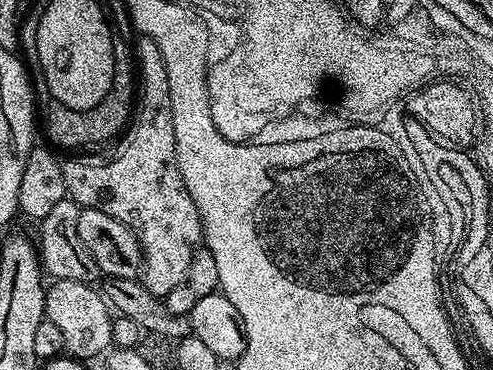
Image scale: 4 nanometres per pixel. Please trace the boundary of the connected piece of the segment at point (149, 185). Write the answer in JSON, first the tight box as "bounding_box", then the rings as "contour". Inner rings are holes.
{"bounding_box":[64,37,204,299],"contour":[[[140,37],[137,42],[134,45],[134,65],[138,70],[138,100],[130,128],[122,137],[124,146],[109,161],[100,161],[97,165],[92,161],[65,160],[64,178],[66,194],[77,205],[106,211],[110,219],[118,219],[118,223],[136,234],[144,253],[144,286],[162,299],[174,291],[174,287],[187,282],[192,260],[204,235],[204,223],[200,220],[196,201],[184,186],[176,162],[170,79],[166,79],[162,51],[158,51],[158,43],[149,37]]]}

